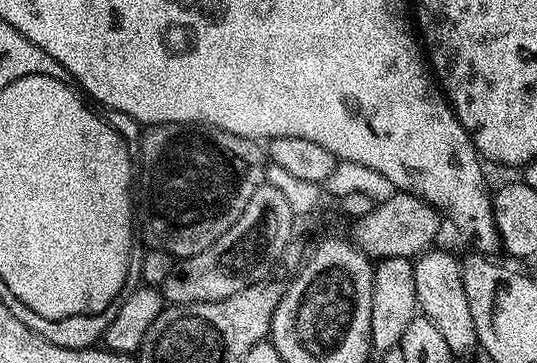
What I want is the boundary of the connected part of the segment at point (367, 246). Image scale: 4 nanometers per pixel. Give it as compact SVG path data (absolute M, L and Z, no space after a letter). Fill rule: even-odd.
M396 192L386 202L375 205L364 217L357 219L354 243L373 261L392 259L395 256L416 258L429 251L432 239L440 232L441 213L432 205L408 192Z

